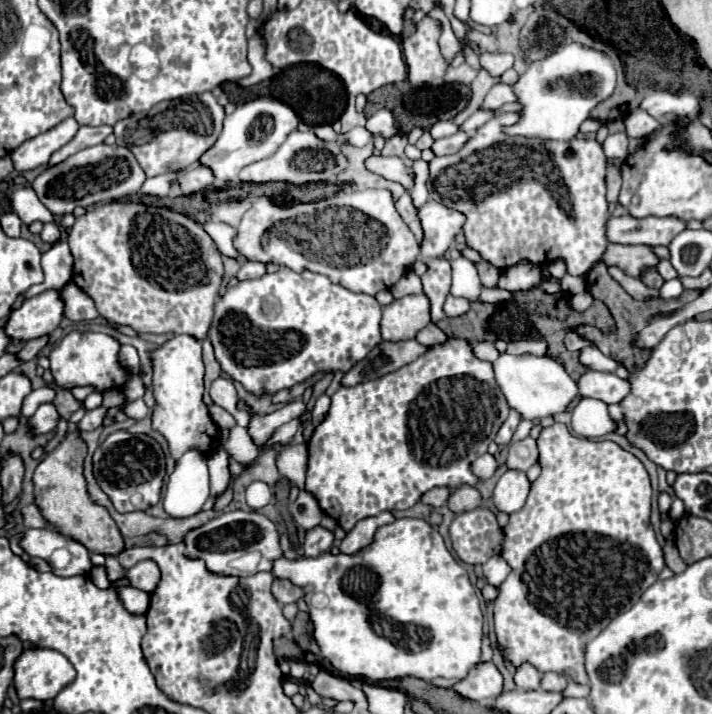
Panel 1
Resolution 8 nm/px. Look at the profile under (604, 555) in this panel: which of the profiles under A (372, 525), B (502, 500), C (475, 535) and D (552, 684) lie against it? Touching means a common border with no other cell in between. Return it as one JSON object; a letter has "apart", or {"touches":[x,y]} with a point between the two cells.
{"A":"apart","B":{"touches":[525,500]},"C":{"touches":[502,541]},"D":{"touches":[557,672]}}

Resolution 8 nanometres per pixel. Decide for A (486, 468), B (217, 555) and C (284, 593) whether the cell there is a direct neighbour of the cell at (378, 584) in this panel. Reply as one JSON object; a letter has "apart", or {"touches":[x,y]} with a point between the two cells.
{"A":"apart","B":{"touches":[274,561]},"C":{"touches":[294,584]}}

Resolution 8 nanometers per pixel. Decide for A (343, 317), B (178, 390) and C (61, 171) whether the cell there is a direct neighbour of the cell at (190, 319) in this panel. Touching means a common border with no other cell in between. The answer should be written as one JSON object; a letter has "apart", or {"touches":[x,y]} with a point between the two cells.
{"A":{"touches":[213,313]},"B":{"touches":[187,334]},"C":{"touches":[105,202]}}

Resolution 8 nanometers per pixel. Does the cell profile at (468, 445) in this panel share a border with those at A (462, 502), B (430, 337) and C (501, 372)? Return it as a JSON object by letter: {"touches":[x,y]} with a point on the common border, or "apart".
{"A":{"touches":[464,485]},"B":{"touches":[438,344]},"C":{"touches":[498,385]}}

